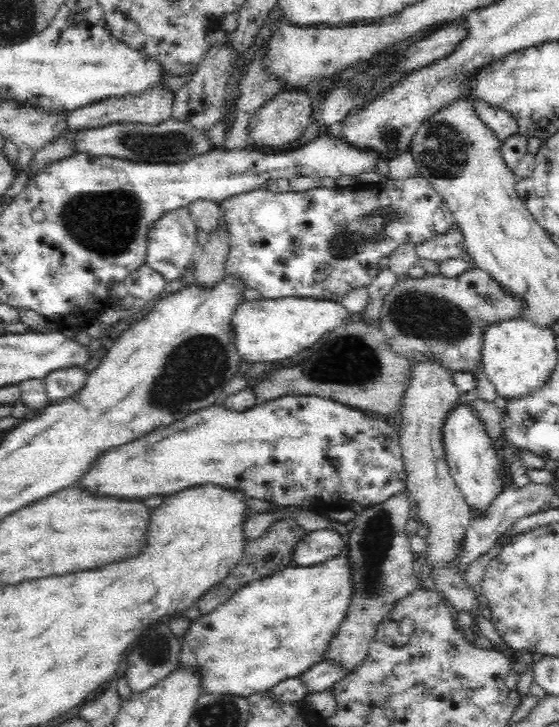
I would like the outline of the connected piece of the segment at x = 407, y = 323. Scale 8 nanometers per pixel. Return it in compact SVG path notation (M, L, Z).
M481 268L462 272L460 276L426 275L398 279L384 298L380 329L394 352L410 359L438 355L442 365L458 371L472 371L481 366L481 328L486 323L518 317L528 308L526 301L512 295Z

